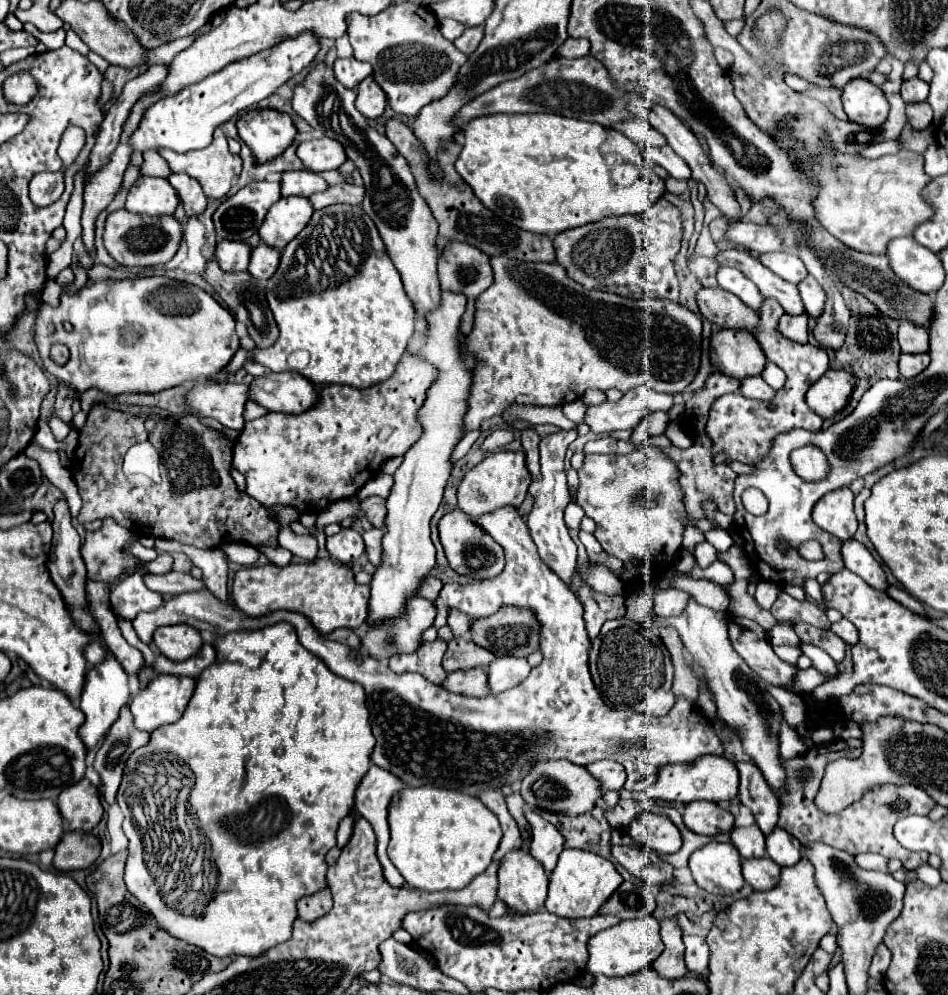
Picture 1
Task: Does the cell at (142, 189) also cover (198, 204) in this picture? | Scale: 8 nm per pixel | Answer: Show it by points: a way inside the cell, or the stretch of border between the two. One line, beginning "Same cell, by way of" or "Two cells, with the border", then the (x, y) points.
Two cells, with the border (168, 178), (168, 181), (170, 181), (172, 187), (174, 187), (174, 189), (178, 192), (181, 201)

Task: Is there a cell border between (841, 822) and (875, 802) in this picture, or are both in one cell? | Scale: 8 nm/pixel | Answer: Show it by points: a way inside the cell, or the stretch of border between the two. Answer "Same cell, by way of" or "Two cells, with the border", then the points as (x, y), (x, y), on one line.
Same cell, by way of (867, 828)

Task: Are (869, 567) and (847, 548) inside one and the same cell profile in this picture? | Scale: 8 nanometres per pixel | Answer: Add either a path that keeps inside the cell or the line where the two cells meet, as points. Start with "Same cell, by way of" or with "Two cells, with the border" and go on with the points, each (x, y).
Same cell, by way of (857, 554)

